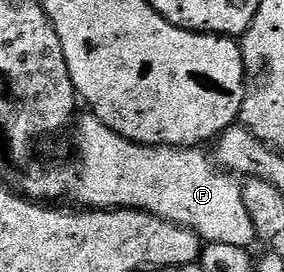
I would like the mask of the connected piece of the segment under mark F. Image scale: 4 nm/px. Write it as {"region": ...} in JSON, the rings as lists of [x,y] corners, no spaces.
{"region":[[[90,111],[81,112],[75,118],[71,133],[76,154],[69,161],[48,161],[45,165],[31,164],[18,186],[23,196],[37,203],[71,202],[73,206],[84,209],[137,209],[140,213],[149,213],[163,221],[180,225],[183,229],[195,233],[201,242],[213,245],[248,249],[251,241],[257,240],[254,223],[250,223],[250,214],[246,211],[246,203],[242,203],[241,182],[233,174],[221,171],[209,158],[208,162],[200,154],[199,148],[136,145],[115,133],[110,127],[106,127],[102,119],[98,119]]]}

